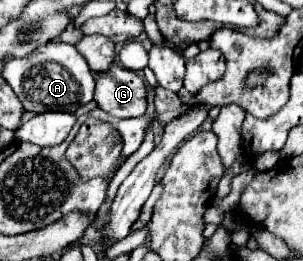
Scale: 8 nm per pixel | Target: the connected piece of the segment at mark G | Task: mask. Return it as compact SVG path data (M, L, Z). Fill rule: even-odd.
M111 64L107 72L95 74L95 102L101 110L115 118L133 118L145 114L143 80L119 64Z

